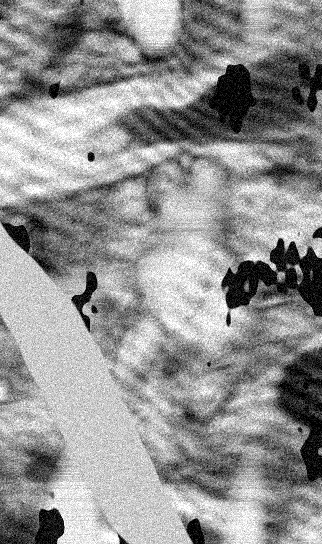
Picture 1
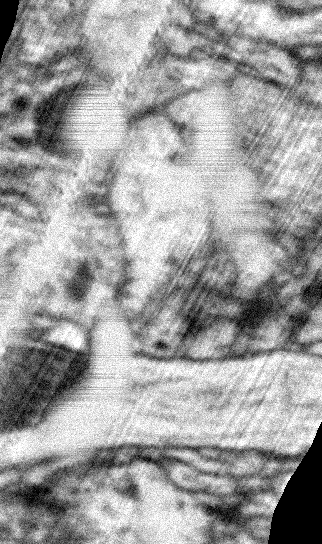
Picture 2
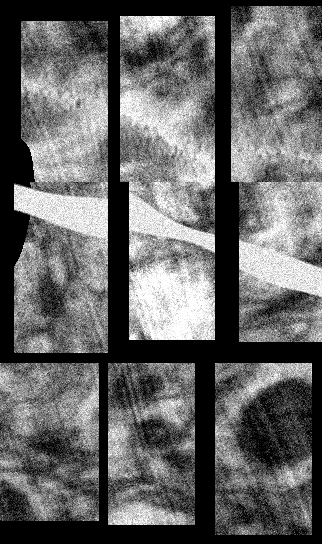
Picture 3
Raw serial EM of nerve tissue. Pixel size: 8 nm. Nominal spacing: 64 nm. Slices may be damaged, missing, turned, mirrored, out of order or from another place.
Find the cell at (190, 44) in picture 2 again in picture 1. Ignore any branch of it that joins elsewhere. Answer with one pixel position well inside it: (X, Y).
(272, 494)

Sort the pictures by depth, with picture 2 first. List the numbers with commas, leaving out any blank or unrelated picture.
2, 1, 3

